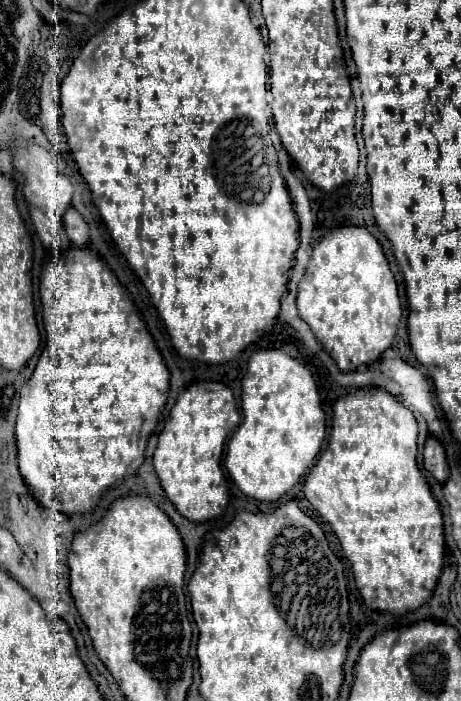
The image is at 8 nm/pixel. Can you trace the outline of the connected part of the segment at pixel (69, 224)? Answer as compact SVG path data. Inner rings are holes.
M72 205L64 213L64 229L72 245L88 245L88 225Z

